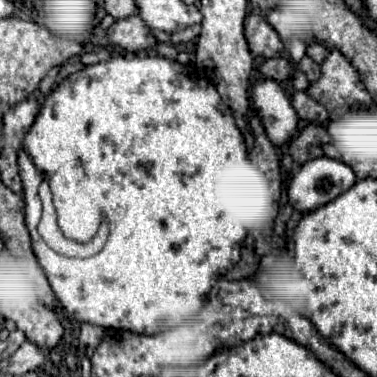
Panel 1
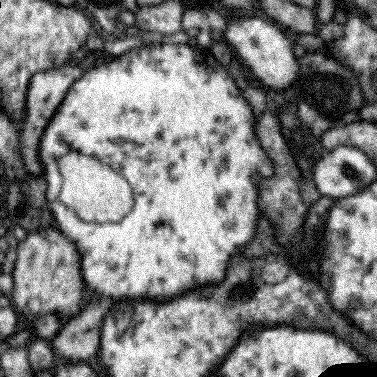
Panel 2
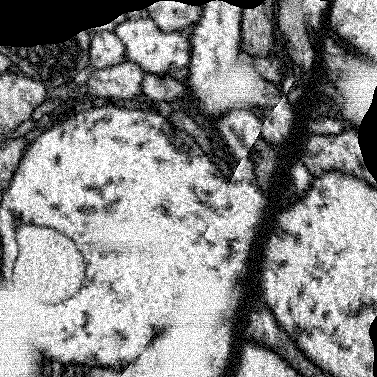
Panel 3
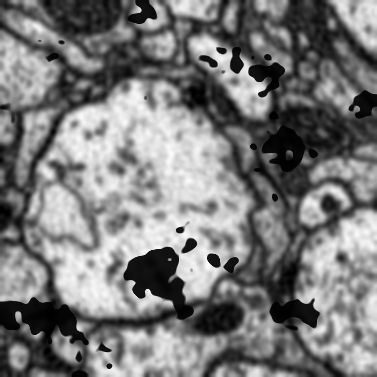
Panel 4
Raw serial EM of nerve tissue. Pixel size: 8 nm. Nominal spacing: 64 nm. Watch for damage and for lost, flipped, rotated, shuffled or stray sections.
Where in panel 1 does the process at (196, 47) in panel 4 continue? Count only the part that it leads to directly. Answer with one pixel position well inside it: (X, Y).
(277, 113)

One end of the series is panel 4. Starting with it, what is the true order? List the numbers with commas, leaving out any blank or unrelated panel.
4, 2, 3, 1

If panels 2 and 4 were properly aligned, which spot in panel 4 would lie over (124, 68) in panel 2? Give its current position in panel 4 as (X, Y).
(105, 95)

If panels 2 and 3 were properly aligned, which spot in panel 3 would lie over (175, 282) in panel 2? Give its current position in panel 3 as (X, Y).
(130, 346)

